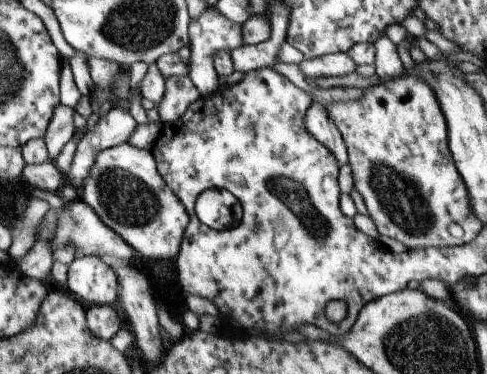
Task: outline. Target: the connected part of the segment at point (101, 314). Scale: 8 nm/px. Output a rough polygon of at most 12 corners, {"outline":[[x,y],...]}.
{"outline":[[111,305],[86,308],[89,331],[110,342],[122,328]]}

